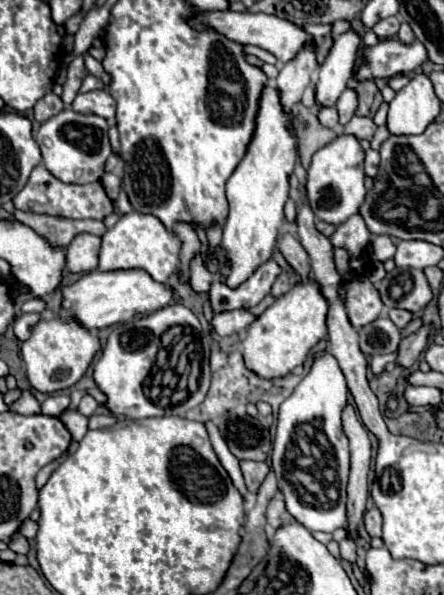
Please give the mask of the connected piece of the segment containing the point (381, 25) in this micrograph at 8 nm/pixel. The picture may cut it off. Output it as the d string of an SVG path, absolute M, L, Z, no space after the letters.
M388 17L388 19L378 21L378 23L372 27L372 31L374 31L380 39L388 39L388 37L392 37L392 35L398 33L398 27L400 27L400 21L398 21L396 17Z

